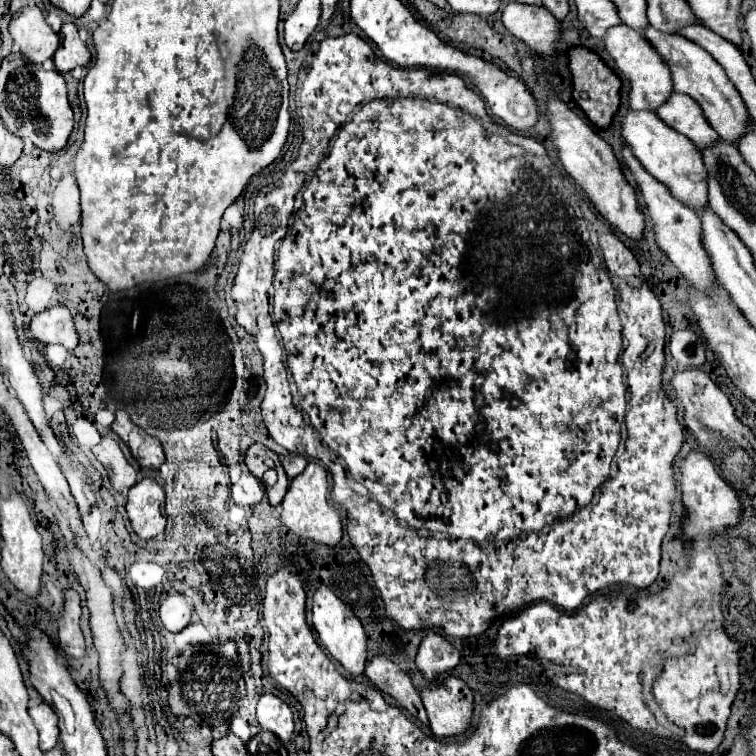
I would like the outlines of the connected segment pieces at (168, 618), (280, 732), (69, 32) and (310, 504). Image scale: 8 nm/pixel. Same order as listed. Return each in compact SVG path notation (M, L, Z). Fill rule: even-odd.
M180 594L168 596L160 606L162 624L170 632L182 632L190 624L190 616L192 616L192 604Z
M262 694L258 702L258 722L262 730L276 734L282 742L290 742L294 734L292 710L274 694Z
M74 22L62 24L60 30L60 48L54 54L54 64L58 72L70 72L76 66L86 66L90 62L92 54L86 48L86 44L78 36L78 28Z
M310 462L306 466L306 470L290 482L290 488L282 500L280 518L298 536L304 536L304 538L310 538L314 542L328 544L328 546L336 546L340 542L340 538L342 538L342 516L330 498L328 472L318 462Z

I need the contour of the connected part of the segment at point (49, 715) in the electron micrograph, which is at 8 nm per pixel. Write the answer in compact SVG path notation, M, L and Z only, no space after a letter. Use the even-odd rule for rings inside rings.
M40 702L38 706L32 706L28 712L34 720L34 726L36 726L38 734L40 734L40 750L42 752L52 750L58 744L58 726L56 726L58 716L54 714L54 710L46 702Z

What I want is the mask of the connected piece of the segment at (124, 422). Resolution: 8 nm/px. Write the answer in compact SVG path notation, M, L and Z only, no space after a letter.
M118 410L116 412L116 418L114 418L114 422L112 422L112 426L110 426L124 442L128 442L128 434L136 428L134 426L134 422L130 420L130 416L124 412L124 410Z

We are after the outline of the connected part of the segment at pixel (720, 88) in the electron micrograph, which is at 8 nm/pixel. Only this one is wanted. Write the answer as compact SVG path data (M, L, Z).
M650 24L646 28L640 30L640 34L652 44L652 48L662 56L662 60L670 66L670 74L672 74L672 82L674 82L674 90L692 96L706 120L710 122L710 126L724 138L730 142L738 142L738 138L744 134L744 130L748 128L748 112L746 112L746 104L742 102L738 90L734 88L734 84L728 80L728 76L724 74L722 66L698 44L686 40L684 36L678 34L666 34L660 32L656 28L652 28Z

